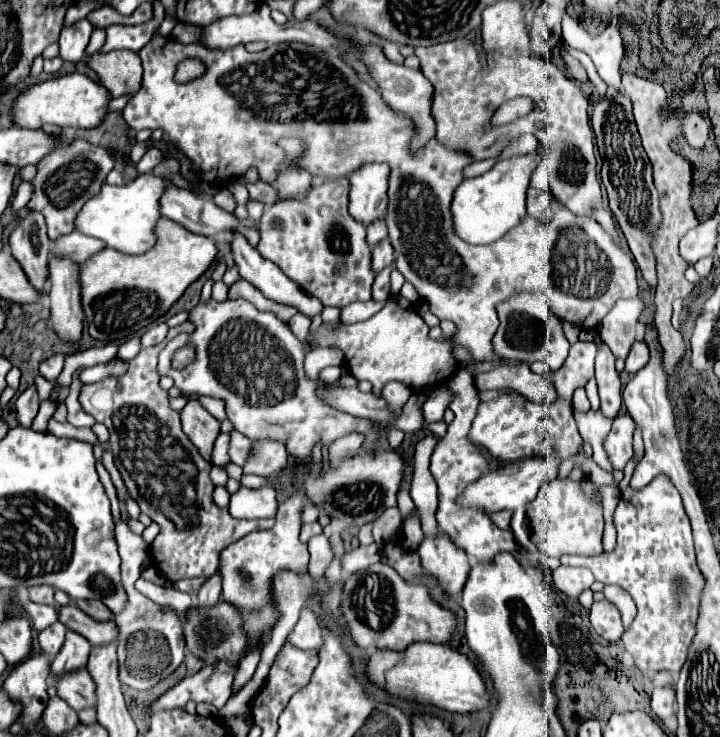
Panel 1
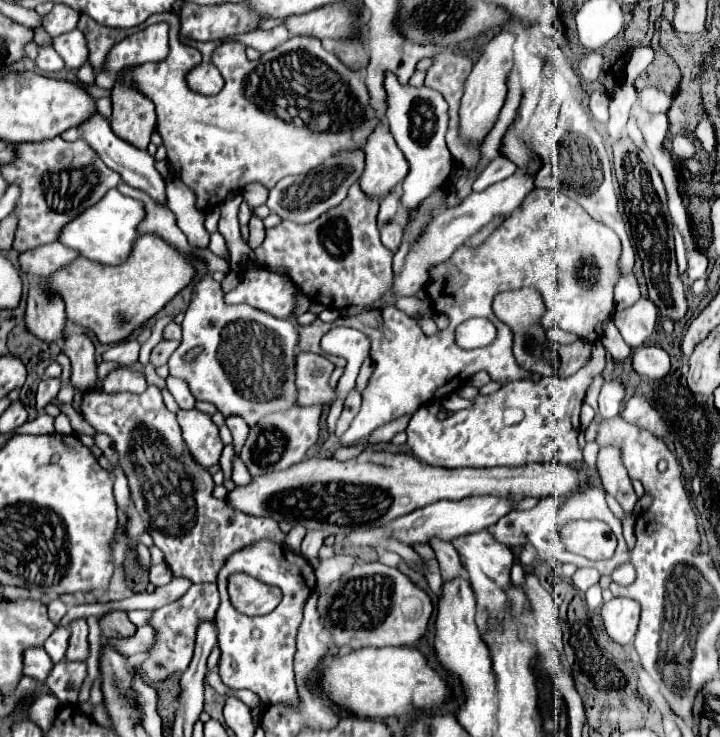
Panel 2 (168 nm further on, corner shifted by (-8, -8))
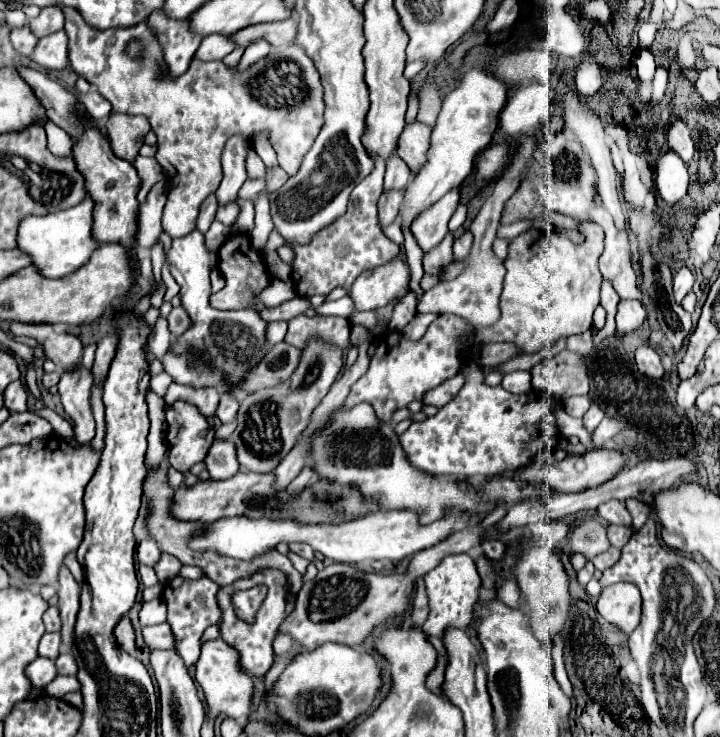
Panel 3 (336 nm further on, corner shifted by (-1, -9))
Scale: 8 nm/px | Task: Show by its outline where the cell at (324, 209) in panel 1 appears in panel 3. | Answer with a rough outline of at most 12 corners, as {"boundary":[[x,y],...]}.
{"boundary":[[384,160],[348,212],[294,246],[298,296],[350,288],[400,248],[380,230]]}

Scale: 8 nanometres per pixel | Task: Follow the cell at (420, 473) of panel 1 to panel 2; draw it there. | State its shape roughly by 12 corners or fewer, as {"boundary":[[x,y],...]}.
{"boundary":[[433,543],[443,581],[465,573],[451,543]]}

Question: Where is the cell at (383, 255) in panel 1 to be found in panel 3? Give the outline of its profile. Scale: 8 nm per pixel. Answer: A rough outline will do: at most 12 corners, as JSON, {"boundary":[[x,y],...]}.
{"boundary":[[384,190],[378,200],[380,226],[396,220],[402,190]]}

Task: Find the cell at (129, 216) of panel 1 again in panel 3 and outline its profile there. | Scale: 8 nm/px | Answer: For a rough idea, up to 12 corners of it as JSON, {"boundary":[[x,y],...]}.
{"boundary":[[94,202],[26,216],[16,248],[44,278],[88,262]]}

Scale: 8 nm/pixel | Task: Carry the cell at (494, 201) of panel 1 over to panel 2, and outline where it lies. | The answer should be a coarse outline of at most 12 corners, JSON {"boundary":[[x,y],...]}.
{"boundary":[[511,177],[441,211],[413,243],[395,275],[395,293],[415,295],[429,267],[445,261],[533,191]]}

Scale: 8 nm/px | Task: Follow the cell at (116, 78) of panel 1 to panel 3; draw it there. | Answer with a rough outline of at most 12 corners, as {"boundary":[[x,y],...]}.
{"boundary":[[112,114],[112,152],[134,162],[150,132],[144,116]]}

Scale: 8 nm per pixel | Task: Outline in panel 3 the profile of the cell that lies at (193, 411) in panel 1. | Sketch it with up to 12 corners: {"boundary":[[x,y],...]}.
{"boundary":[[194,404],[166,408],[168,462],[186,472],[204,460],[214,428]]}

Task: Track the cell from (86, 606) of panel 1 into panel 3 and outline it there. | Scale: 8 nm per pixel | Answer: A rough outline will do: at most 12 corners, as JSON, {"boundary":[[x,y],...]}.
{"boundary":[[128,616],[114,630],[116,642],[126,652],[134,650],[136,634]]}

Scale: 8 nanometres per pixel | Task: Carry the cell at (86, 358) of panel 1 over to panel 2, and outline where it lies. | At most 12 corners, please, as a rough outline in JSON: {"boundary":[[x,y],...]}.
{"boundary":[[125,341],[103,353],[103,361],[133,365],[139,361],[139,343]]}

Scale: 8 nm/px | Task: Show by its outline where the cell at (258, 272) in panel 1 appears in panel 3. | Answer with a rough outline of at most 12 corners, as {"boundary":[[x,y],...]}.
{"boundary":[[236,134],[222,152],[224,180],[216,190],[230,204],[246,176],[250,142]]}

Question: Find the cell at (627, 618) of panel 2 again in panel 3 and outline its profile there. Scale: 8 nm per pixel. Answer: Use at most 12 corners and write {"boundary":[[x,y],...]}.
{"boundary":[[606,586],[598,612],[622,632],[640,624],[640,590]]}

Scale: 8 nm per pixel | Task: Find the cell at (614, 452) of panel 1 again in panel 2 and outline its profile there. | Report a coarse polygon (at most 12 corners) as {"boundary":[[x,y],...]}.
{"boundary":[[601,447],[597,467],[605,491],[625,511],[637,503],[619,449]]}

